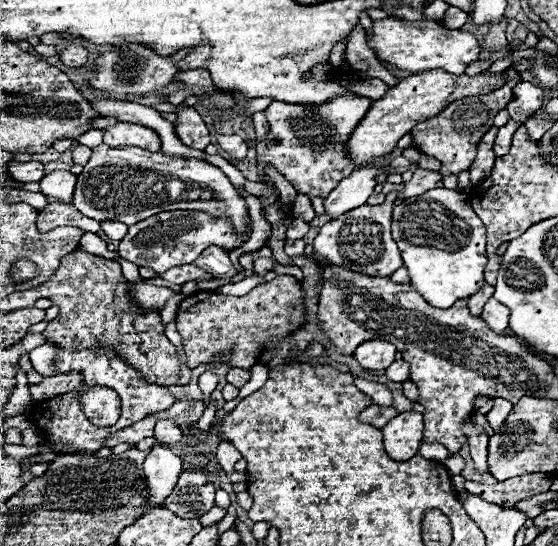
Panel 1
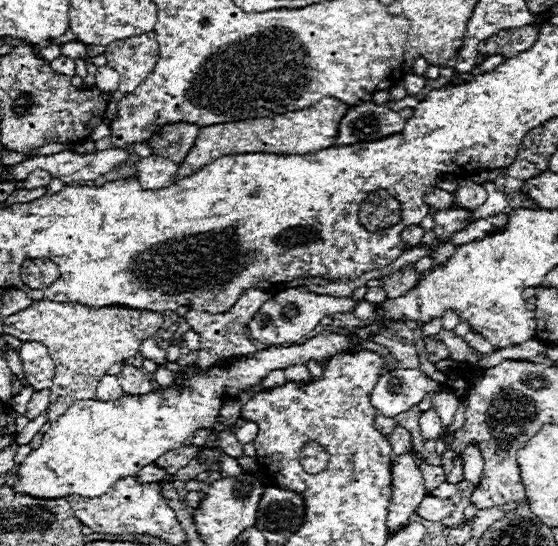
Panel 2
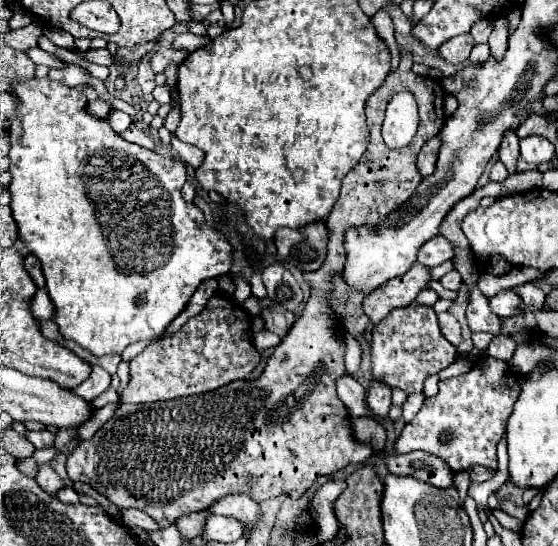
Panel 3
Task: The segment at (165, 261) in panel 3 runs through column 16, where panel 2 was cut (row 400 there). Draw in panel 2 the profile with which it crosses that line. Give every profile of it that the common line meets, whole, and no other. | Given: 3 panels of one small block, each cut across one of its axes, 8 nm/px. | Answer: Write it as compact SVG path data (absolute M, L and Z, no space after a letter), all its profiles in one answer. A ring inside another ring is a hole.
M358 328L352 336L324 330L304 344L268 346L250 356L232 358L226 364L216 364L206 370L200 370L200 366L186 366L188 378L178 372L172 386L160 386L142 396L124 394L118 400L108 402L80 400L50 426L40 448L32 450L18 466L20 480L14 484L14 490L34 498L66 498L68 494L88 498L102 496L108 492L108 486L116 484L120 478L136 476L140 468L152 464L162 454L180 446L190 446L196 430L214 428L218 424L218 412L226 398L238 398L246 390L252 390L272 370L308 364L308 360L326 366L332 356L350 352L350 340L362 342L368 340L370 334L370 328Z

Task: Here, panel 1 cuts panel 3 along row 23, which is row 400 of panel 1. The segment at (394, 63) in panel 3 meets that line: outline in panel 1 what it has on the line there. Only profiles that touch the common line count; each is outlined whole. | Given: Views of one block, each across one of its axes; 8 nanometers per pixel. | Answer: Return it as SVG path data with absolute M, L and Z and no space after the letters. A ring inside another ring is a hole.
M362 378L355 379L354 384L360 391L368 394L372 398L374 404L384 407L392 406L393 395L386 385Z

